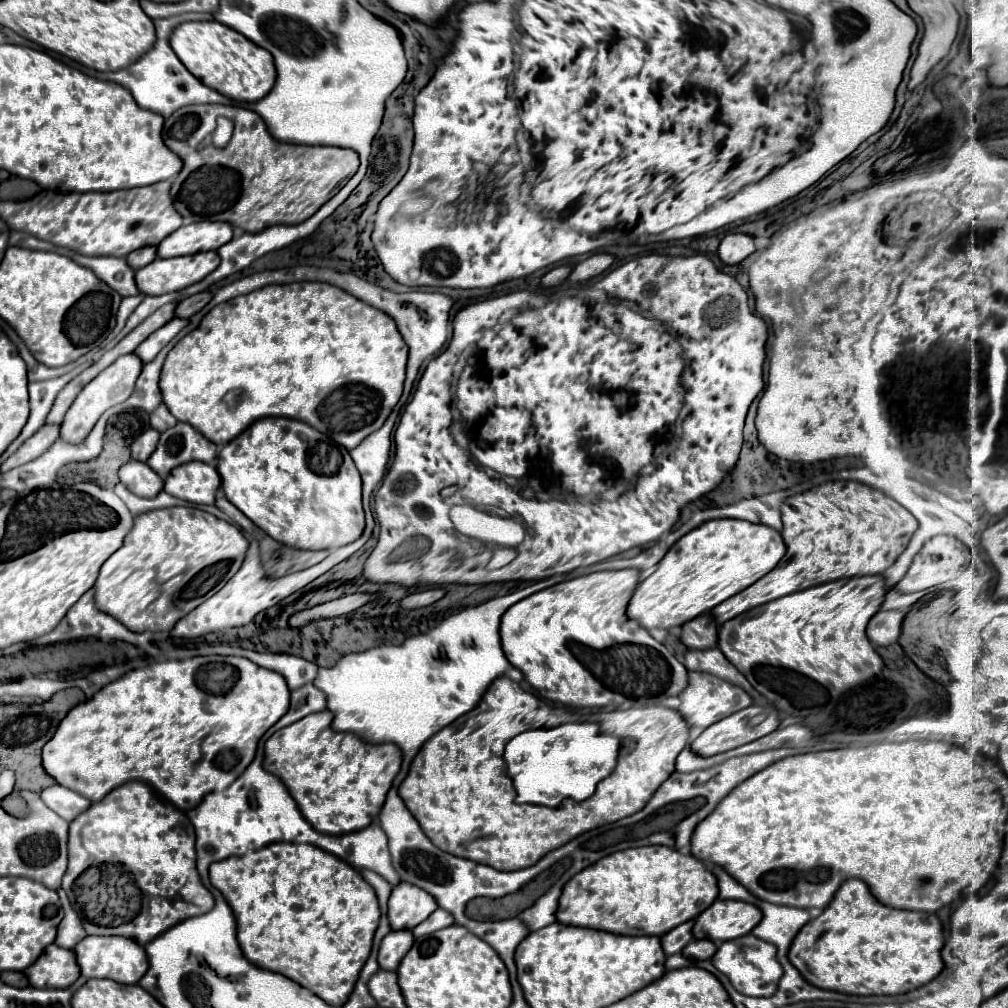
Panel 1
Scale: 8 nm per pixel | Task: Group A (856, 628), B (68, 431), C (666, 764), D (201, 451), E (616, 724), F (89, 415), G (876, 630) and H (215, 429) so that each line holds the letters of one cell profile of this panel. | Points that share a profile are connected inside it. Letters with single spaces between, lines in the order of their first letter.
A
B F
C E
D
G
H

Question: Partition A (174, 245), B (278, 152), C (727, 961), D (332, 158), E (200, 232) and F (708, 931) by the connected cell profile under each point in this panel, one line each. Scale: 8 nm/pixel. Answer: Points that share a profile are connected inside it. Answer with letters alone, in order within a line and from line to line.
A E
B D
C
F

